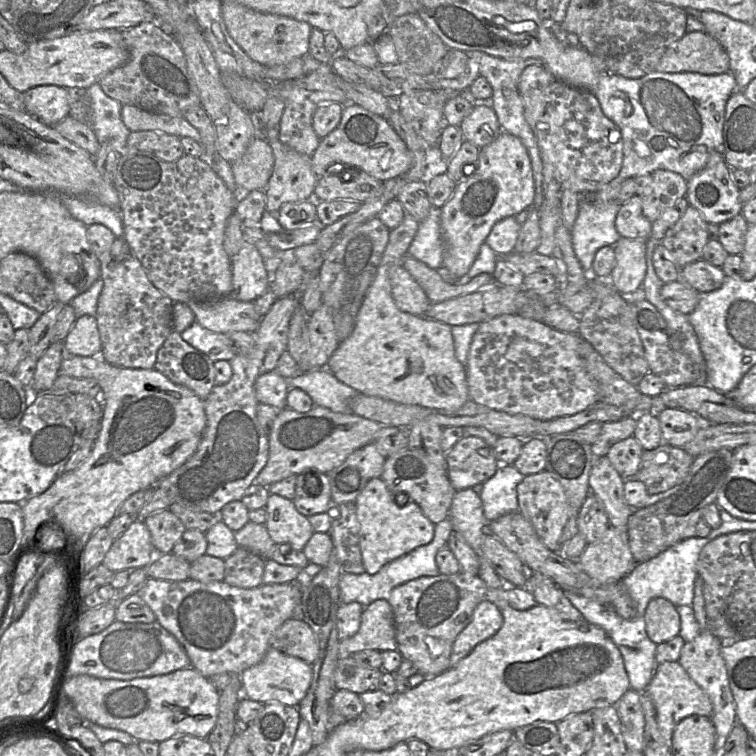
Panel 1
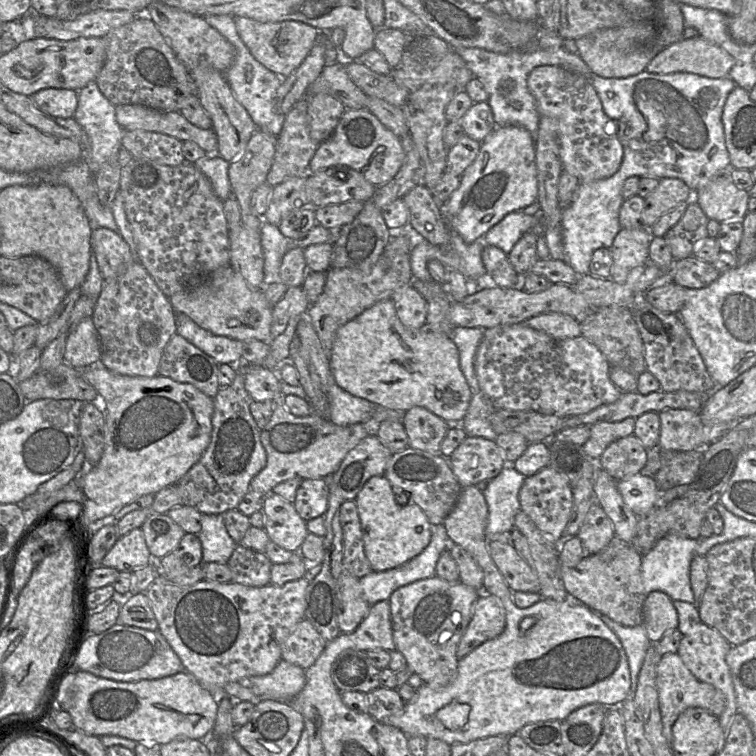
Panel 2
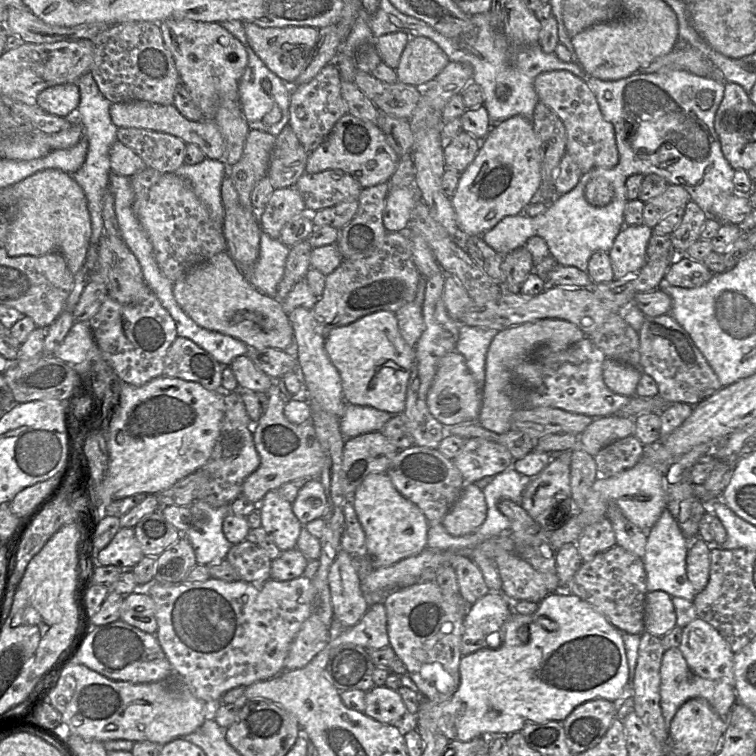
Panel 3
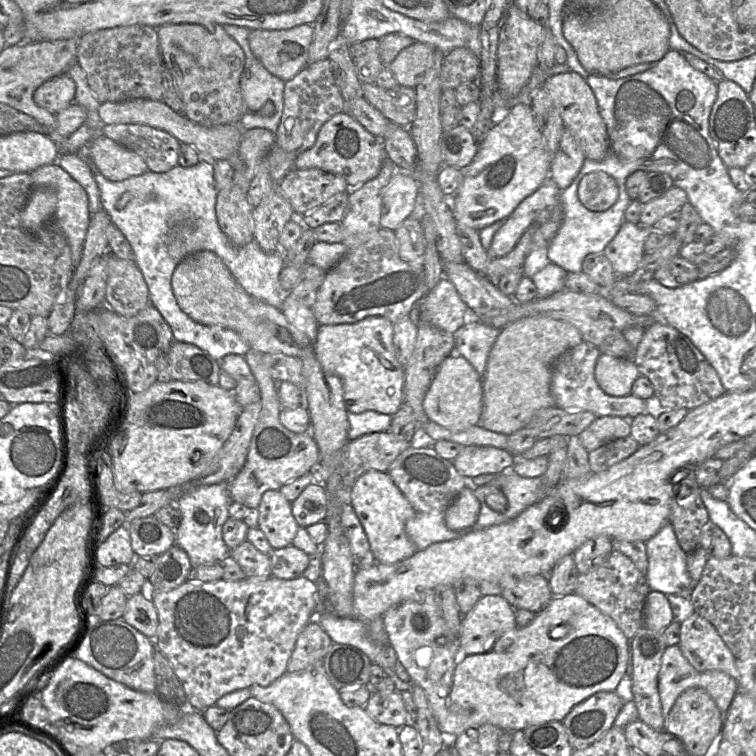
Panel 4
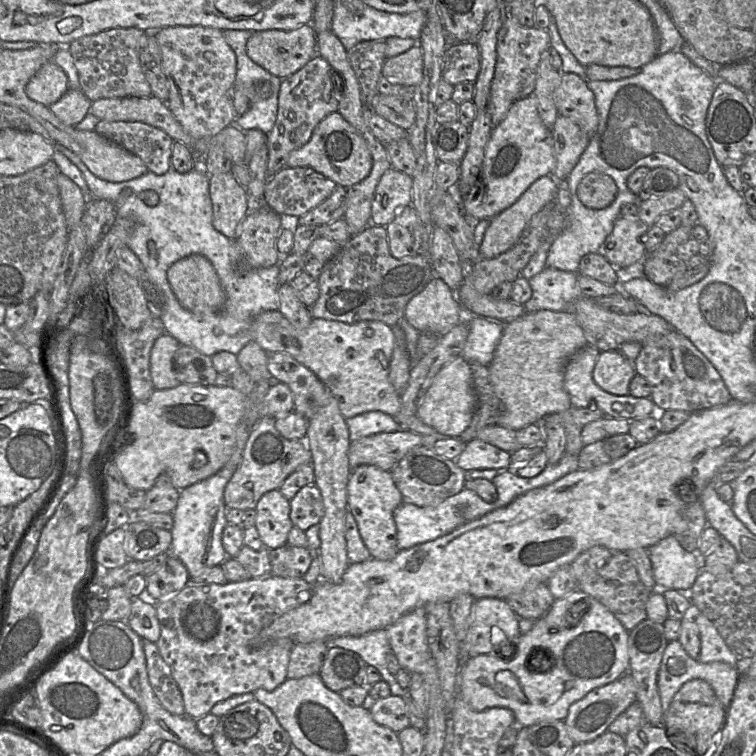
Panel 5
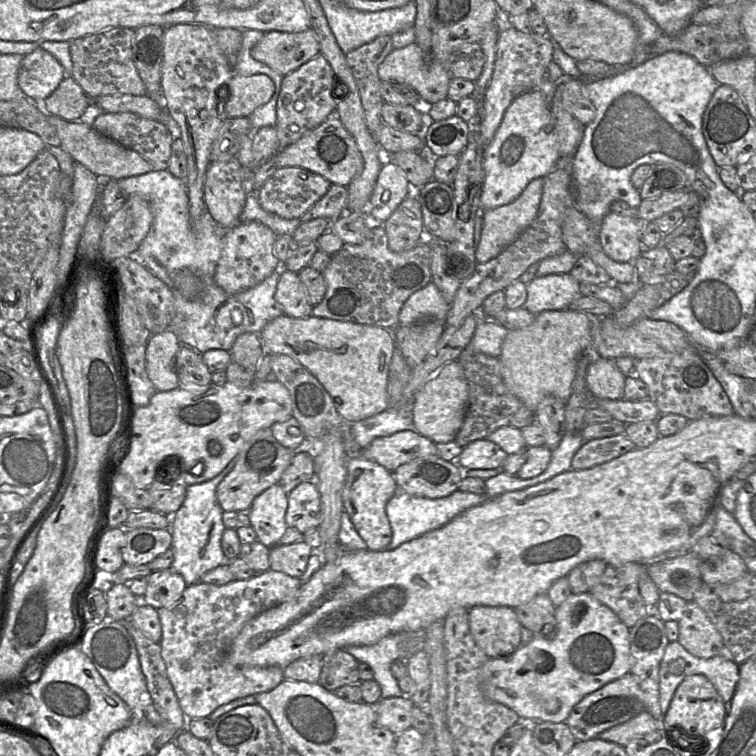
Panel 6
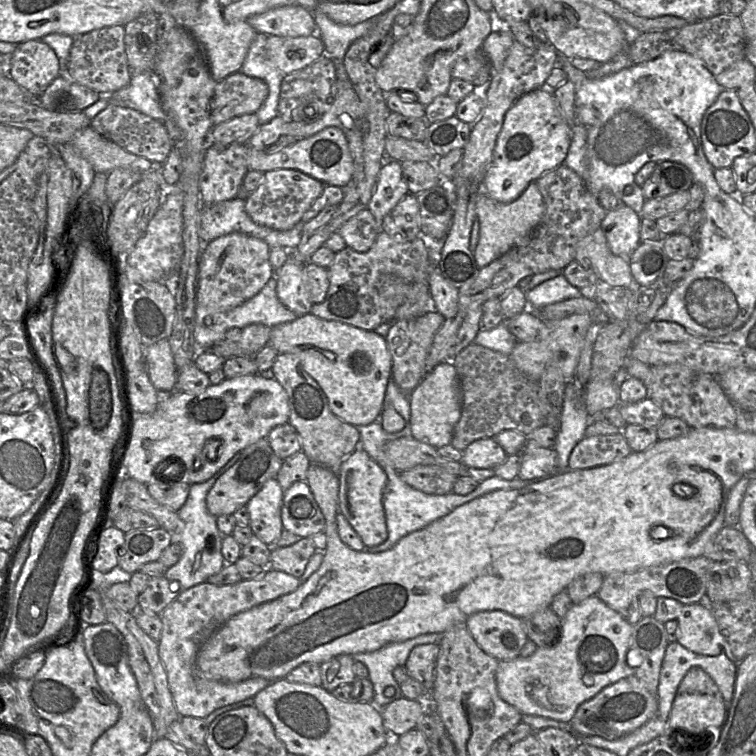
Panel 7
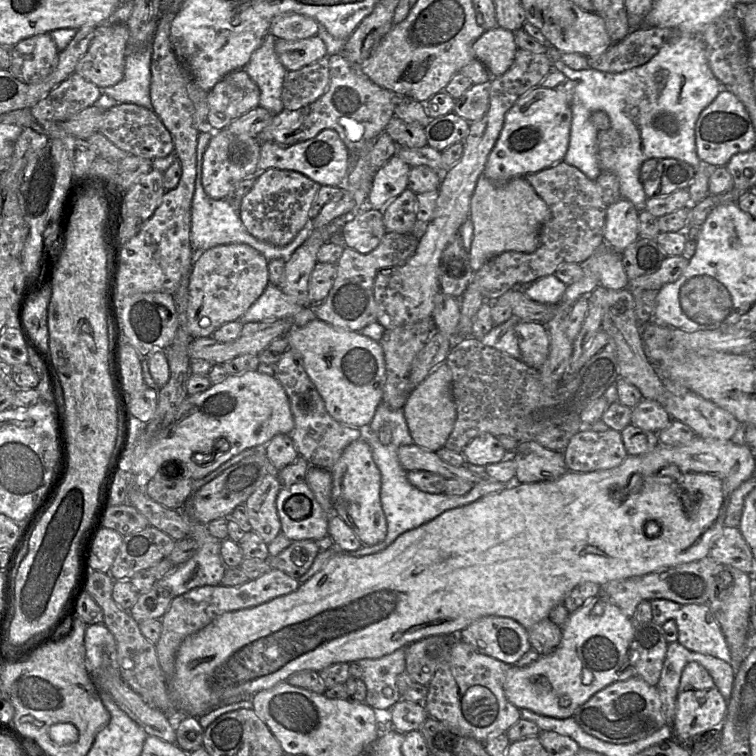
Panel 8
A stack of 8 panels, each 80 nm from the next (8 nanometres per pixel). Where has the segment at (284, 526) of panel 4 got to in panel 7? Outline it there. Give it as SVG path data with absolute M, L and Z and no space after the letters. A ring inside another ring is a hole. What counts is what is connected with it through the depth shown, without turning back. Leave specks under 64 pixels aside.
M276 478L269 479L249 500L249 527L253 534L271 547L283 531L281 509L284 490Z

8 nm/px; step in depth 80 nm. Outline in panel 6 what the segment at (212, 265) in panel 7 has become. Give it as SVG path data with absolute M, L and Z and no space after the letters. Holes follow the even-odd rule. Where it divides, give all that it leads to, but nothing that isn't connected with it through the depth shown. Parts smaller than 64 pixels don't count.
M251 221L241 223L223 233L223 247L214 282L229 294L250 289L264 281L282 264L274 254L277 236L266 225Z

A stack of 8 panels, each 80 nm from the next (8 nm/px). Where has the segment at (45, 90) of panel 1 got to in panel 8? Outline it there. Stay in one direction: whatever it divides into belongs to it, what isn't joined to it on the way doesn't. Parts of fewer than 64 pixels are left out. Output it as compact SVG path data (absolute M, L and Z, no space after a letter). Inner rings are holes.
M49 33L23 39L10 48L8 70L24 83L41 82L55 70L58 53Z

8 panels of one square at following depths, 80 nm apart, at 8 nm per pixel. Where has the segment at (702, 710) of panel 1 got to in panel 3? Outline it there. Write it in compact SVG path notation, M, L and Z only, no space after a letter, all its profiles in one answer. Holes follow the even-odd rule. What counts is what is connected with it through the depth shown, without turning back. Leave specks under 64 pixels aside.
M678 647L664 651L660 667L660 707L667 731L680 706L693 698L706 700L714 711L723 718L729 716L737 702L733 686L722 680L709 680L692 673Z

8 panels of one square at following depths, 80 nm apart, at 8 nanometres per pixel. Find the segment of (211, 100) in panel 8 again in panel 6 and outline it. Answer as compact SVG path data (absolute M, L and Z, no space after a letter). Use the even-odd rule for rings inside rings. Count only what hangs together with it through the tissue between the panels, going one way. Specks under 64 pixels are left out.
M234 74L228 81L229 98L223 104L224 118L248 117L273 96L275 86L266 75L241 76Z

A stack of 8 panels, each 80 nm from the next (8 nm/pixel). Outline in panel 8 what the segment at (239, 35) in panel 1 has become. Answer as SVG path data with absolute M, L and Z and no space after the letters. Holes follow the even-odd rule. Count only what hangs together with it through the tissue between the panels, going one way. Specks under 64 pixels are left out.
M317 36L301 40L276 39L275 53L287 71L311 65L327 55L324 42Z

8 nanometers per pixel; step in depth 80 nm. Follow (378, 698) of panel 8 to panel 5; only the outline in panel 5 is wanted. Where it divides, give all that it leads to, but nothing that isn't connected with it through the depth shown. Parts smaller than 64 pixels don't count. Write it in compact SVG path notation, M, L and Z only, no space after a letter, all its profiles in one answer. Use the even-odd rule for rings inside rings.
M386 629L370 631L359 636L341 636L328 642L328 647L337 646L357 653L368 665L379 671L381 679L390 687L391 695L405 698L408 689L402 688L387 667L387 655L391 652Z

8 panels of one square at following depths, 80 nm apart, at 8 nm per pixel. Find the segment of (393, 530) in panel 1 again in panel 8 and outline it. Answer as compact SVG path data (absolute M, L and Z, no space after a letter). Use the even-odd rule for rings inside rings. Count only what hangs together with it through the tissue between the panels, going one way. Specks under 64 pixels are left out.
M364 439L350 443L331 469L331 474L333 513L342 518L363 545L382 542L387 535L387 521L380 501L381 473L370 445Z

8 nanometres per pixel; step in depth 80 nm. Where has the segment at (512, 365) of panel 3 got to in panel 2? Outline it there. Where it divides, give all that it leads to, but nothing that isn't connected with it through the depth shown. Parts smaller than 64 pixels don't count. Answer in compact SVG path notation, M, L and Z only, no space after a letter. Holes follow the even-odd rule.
M543 313L522 323L555 338L564 339L581 336L580 323L572 316L563 313Z

